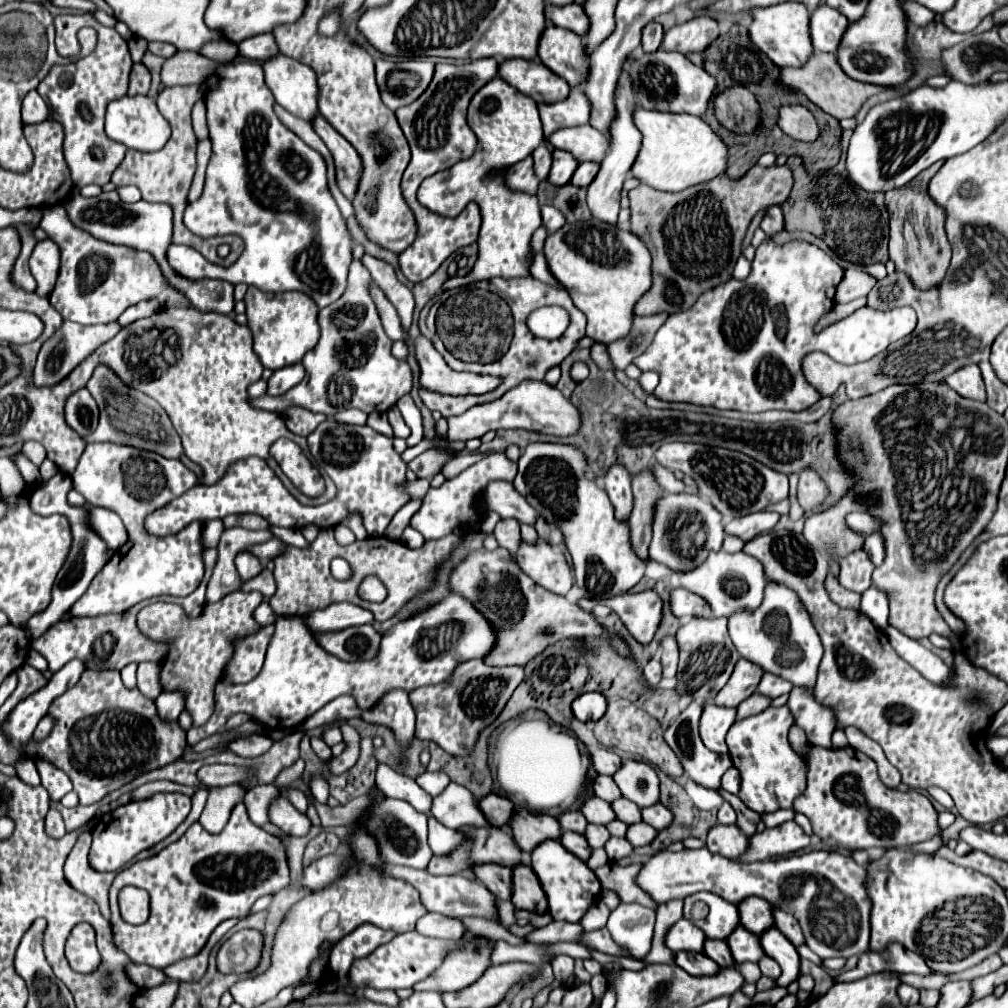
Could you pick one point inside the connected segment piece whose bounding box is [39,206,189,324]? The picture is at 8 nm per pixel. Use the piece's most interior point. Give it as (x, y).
(97, 282)

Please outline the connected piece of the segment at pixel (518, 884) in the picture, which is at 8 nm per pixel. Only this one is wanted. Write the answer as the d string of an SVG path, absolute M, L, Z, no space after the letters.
M525 862L513 868L513 896L511 902L519 910L547 912L547 896L533 872Z

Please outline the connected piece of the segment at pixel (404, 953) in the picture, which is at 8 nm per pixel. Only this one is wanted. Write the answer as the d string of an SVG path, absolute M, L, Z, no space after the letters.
M405 932L395 936L391 942L379 946L373 954L369 954L367 958L357 960L351 970L351 982L353 986L357 986L359 990L371 986L377 990L399 990L399 988L411 988L413 984L417 984L419 980L427 978L439 964L441 964L441 956L447 952L447 946L455 946L459 942L453 940L437 940L437 938L429 938L429 936L421 936L419 932Z

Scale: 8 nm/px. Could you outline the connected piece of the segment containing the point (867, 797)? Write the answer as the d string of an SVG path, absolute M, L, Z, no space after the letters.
M813 746L809 752L809 770L807 770L807 788L803 794L795 800L795 812L805 814L811 820L813 832L821 838L833 838L837 844L845 848L905 848L913 846L917 842L923 842L927 838L933 838L939 834L937 826L937 812L927 796L919 794L917 790L891 790L887 788L879 776L877 766L871 758L865 754L853 750L853 748L841 748L841 750L827 750L821 746Z

